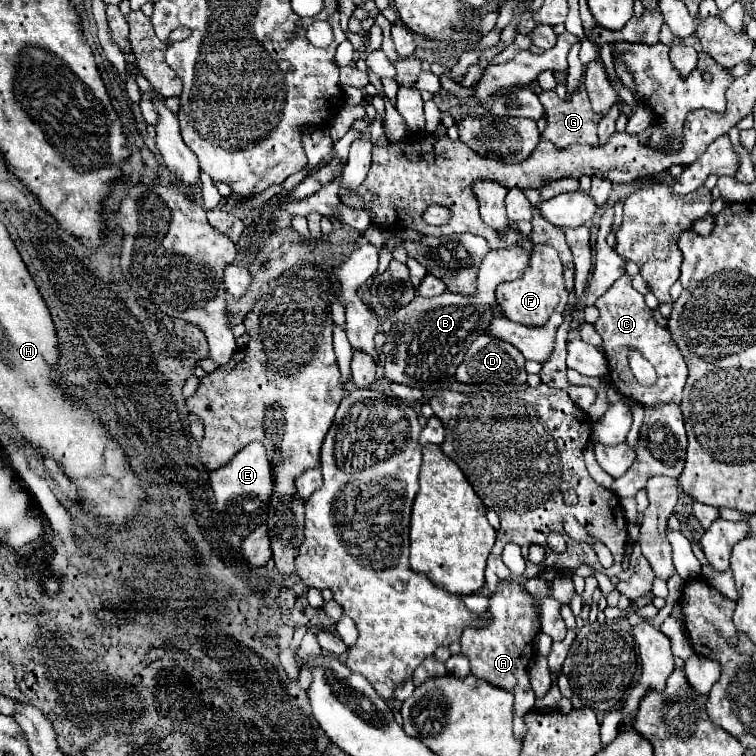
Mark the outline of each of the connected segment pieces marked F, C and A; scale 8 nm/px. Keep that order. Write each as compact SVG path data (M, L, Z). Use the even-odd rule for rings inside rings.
M535 245L531 254L530 267L526 269L524 277L514 281L504 281L502 285L498 285L496 299L510 321L516 321L528 327L540 327L548 321L550 313L564 311L564 307L568 305L568 291L562 279L562 263L558 253L549 245Z
M630 275L620 277L598 301L596 307L600 309L600 319L596 321L594 329L598 331L598 335L604 341L606 347L606 357L610 363L610 383L612 387L622 393L628 399L638 401L640 405L656 405L656 403L680 403L682 397L682 389L686 385L686 377L688 377L688 367L686 361L680 353L680 349L676 347L674 339L670 337L670 331L660 327L654 317L652 317L652 309L648 309L648 305L644 303L644 295L640 295L632 283L630 283ZM628 349L638 349L642 353L644 359L648 359L656 373L658 373L658 381L650 387L640 385L628 365Z
M510 579L498 581L496 591L490 597L490 611L494 615L490 625L482 629L474 629L474 627L464 629L462 639L460 639L462 655L470 659L470 667L476 677L490 681L496 687L510 689L514 693L516 697L514 699L514 709L516 709L514 733L522 739L526 733L524 715L532 711L536 703L536 695L530 689L530 681L528 681L528 667L534 657L534 641L536 641L536 635L540 633L540 623L538 623L538 615L532 609L530 593L524 589L524 585Z

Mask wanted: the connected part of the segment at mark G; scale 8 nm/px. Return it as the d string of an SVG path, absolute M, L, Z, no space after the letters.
M584 87L576 89L566 99L558 99L558 95L554 91L544 91L540 95L540 103L546 109L546 121L548 121L548 127L542 133L542 139L554 143L560 149L568 149L574 143L590 145L590 147L598 147L600 145L598 143L598 121L600 121L602 115L592 109L590 99L588 99L588 91Z

